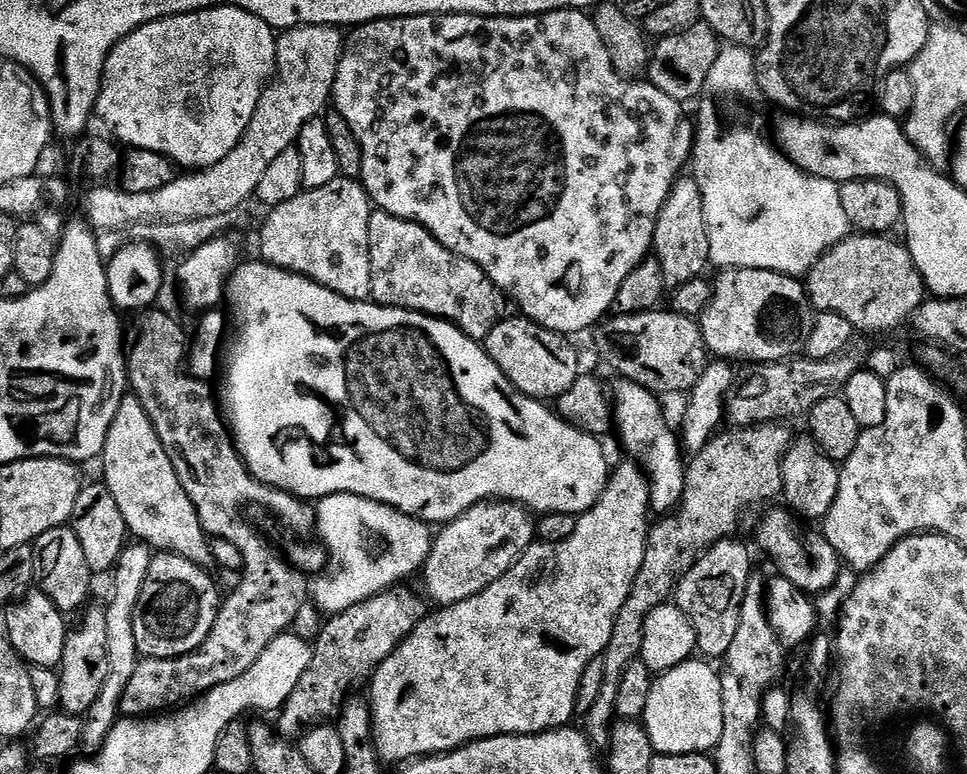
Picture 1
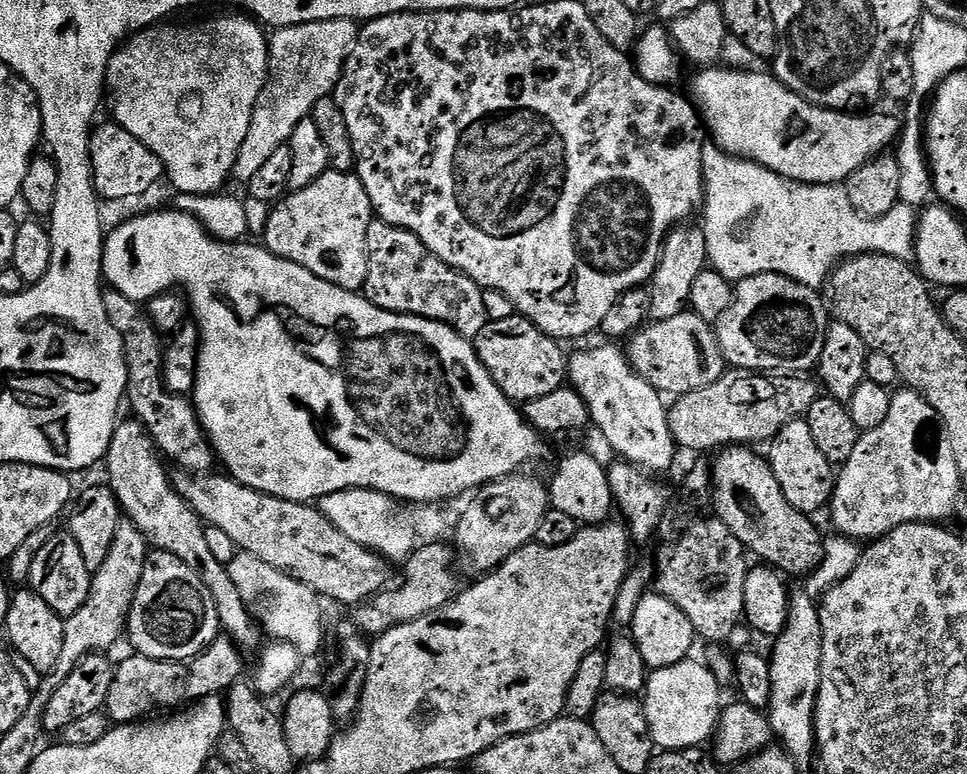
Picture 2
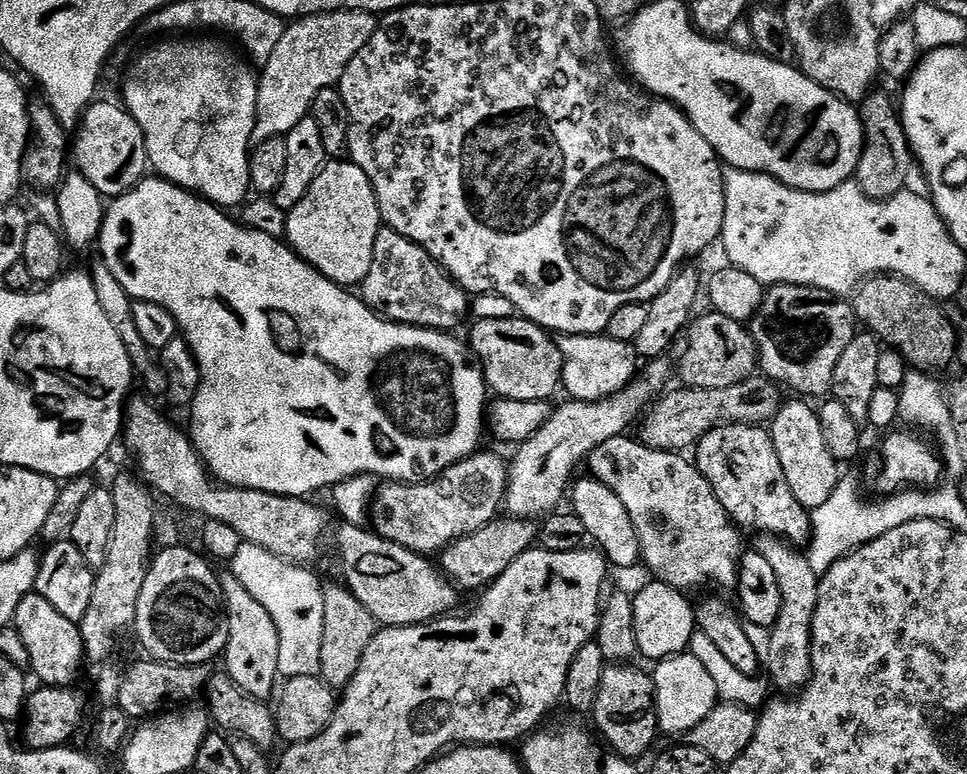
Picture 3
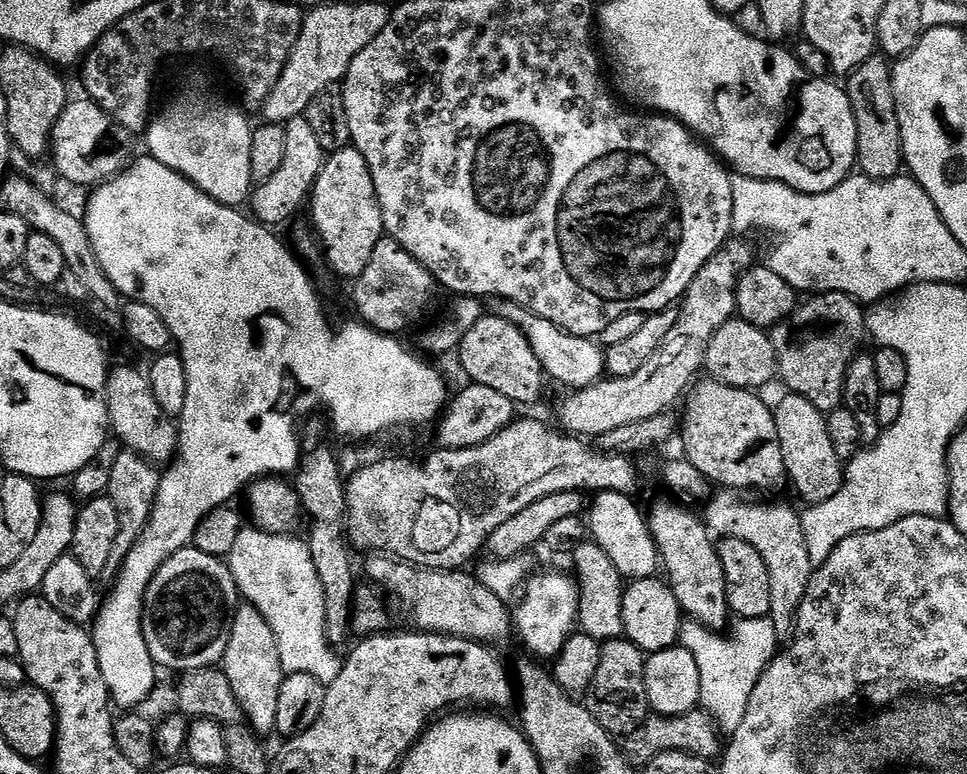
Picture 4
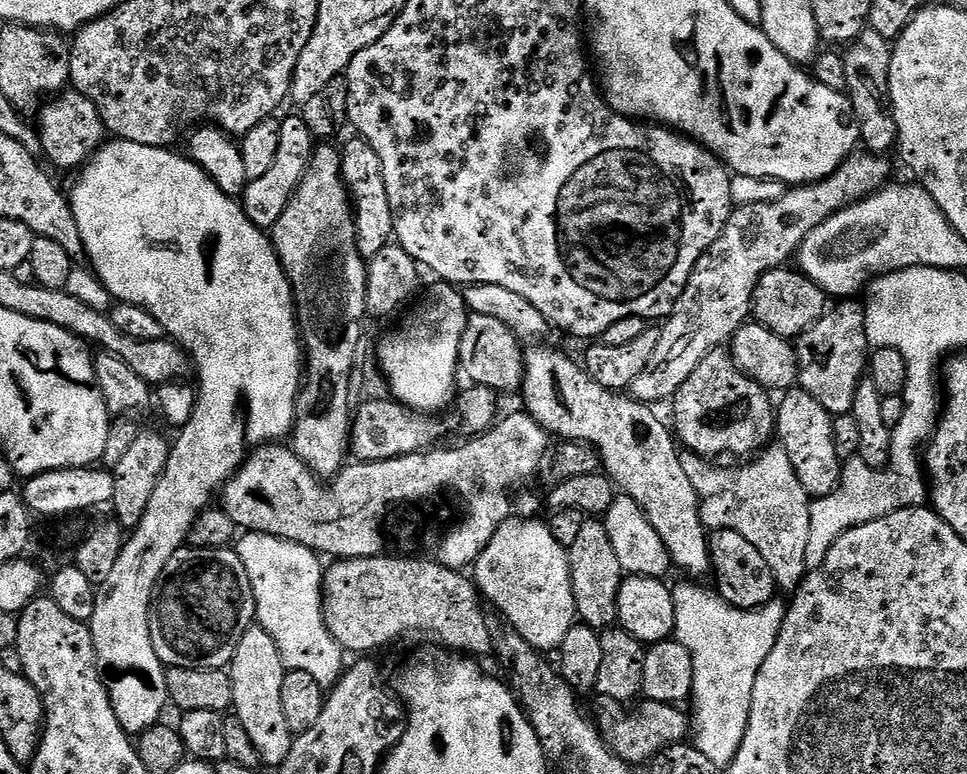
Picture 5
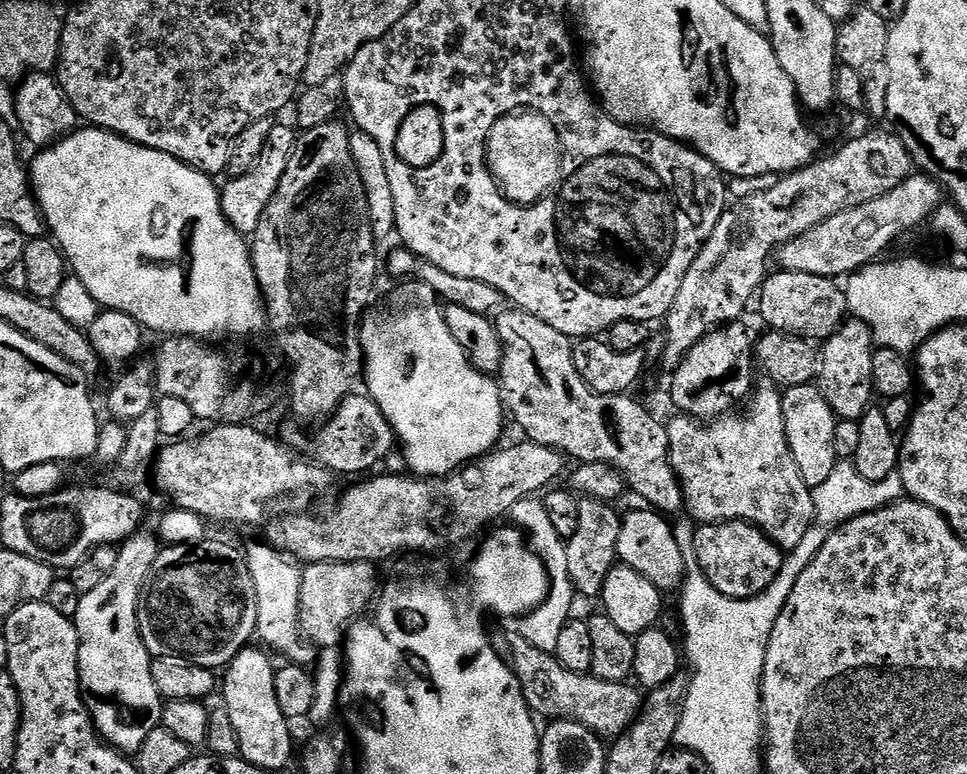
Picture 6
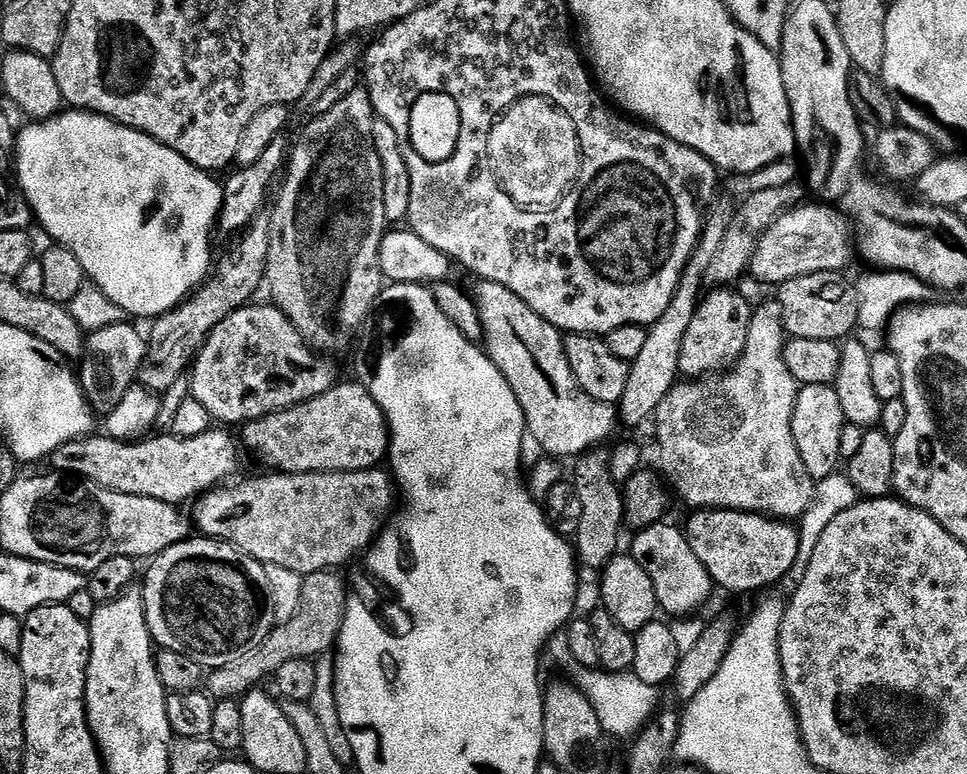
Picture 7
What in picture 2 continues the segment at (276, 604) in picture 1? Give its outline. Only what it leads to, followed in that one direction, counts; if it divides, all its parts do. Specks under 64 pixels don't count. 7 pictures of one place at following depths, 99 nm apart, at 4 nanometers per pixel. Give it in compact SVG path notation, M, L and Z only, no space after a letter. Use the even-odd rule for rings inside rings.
M115 290L105 291L104 305L114 330L118 330L124 343L124 356L128 360L126 400L129 405L132 403L136 411L133 412L135 419L147 428L157 448L169 461L174 460L179 469L193 474L211 473L212 463L215 465L218 457L212 451L212 444L200 424L195 403L187 395L169 392L164 384L165 337L142 311L141 305L126 298L126 294ZM228 638L216 639L205 652L200 653L193 660L152 660L149 656L131 655L126 657L121 664L115 665L110 682L110 694L104 703L108 719L113 725L134 724L151 717L153 714L163 713L165 710L183 709L207 696L220 696L227 693L228 689L243 677L240 675L244 672L245 657Z

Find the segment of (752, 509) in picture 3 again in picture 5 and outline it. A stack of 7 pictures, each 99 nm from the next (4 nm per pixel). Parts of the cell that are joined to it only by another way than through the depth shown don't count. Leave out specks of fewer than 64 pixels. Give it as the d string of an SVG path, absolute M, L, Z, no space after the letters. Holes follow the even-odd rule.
M721 346L719 348L713 349L712 352L706 354L702 358L698 366L695 367L694 372L682 383L682 386L676 392L674 399L671 401L670 407L672 407L672 412L676 415L676 424L674 423L674 435L681 445L687 451L696 453L697 456L703 456L705 460L715 461L716 456L744 456L740 458L751 458L764 451L768 447L770 441L774 436L774 429L776 427L776 417L774 415L774 400L772 404L773 397L770 395L768 389L763 388L758 382L754 382L749 378L743 370L740 369L738 365L732 361L731 351L727 347Z

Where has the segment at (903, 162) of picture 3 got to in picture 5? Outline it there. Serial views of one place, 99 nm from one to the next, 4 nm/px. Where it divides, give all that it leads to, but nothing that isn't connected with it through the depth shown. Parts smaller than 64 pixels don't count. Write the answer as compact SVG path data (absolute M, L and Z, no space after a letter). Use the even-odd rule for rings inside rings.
M871 26L865 28L864 33L860 35L859 40L847 45L846 51L843 53L844 65L846 66L846 84L848 86L847 98L852 103L852 109L856 115L856 121L860 127L860 144L863 145L869 153L888 154L892 148L897 147L900 135L898 134L898 126L894 118L894 110L892 109L892 100L888 97L890 90L890 58L892 57L893 45L886 38L882 38L882 34L878 34L878 30L874 30Z

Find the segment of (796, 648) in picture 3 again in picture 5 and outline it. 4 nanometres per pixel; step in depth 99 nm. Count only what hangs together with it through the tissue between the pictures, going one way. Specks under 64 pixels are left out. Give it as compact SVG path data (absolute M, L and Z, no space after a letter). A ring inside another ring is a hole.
M779 442L769 443L763 452L751 457L741 468L719 468L719 463L705 460L694 452L681 451L682 470L686 470L690 483L700 499L700 521L705 528L715 530L734 530L750 542L750 546L758 549L758 554L766 558L766 566L770 566L770 574L774 574L777 589L795 593L804 581L806 569L806 545L810 538L810 510L812 500L802 490L802 482L798 482L798 474L794 474L794 466L790 466L790 454Z

